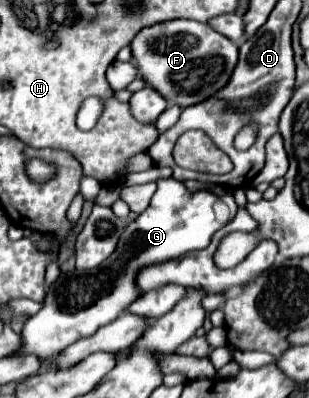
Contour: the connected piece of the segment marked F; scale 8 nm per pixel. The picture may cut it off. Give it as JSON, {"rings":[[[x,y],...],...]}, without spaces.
{"rings":[[[169,20],[145,26],[131,40],[135,68],[145,84],[157,90],[169,106],[189,108],[217,94],[227,86],[239,62],[239,46],[197,20]]]}

